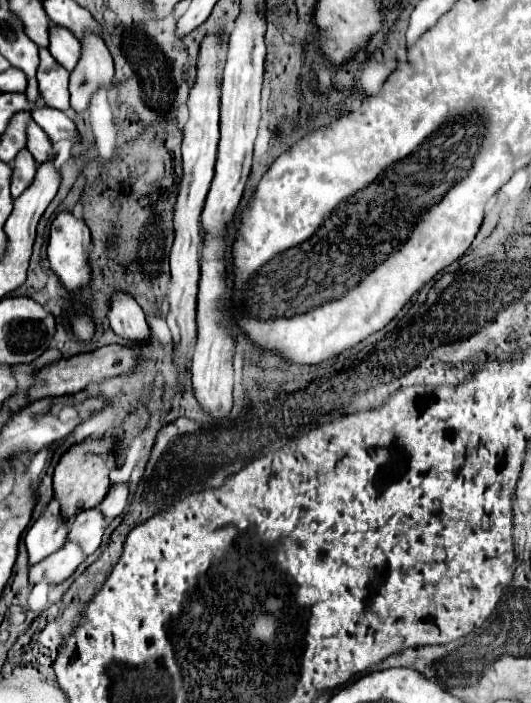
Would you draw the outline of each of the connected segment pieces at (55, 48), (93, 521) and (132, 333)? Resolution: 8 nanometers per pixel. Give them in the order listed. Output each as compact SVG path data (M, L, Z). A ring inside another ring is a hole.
M53 27L51 29L49 51L67 71L71 71L79 63L81 43L71 35L71 31L67 31L63 27Z
M95 507L95 509L85 509L75 517L69 529L69 539L79 541L83 545L83 551L91 555L99 545L101 537L109 525L109 519Z
M115 291L111 297L111 307L107 313L111 329L127 339L143 341L149 339L149 325L145 321L143 309L137 305L135 297L123 291Z

